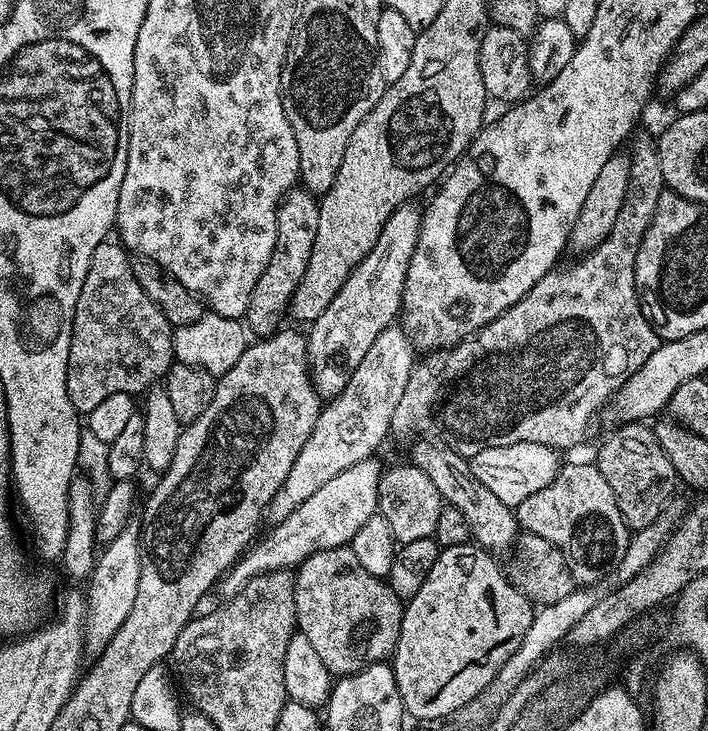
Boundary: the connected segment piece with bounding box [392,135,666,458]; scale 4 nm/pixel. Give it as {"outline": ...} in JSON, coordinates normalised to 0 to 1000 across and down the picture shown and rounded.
{"outline":[[[915,186],[897,187],[898,198],[890,204],[893,226],[890,227],[890,254],[884,260],[884,271],[879,276],[879,287],[867,304],[867,315],[836,345],[826,345],[823,350],[809,354],[804,367],[787,364],[770,375],[766,382],[742,402],[736,410],[726,413],[720,424],[715,424],[703,435],[698,435],[684,449],[677,449],[665,460],[648,468],[638,476],[626,480],[610,479],[603,483],[599,494],[589,497],[579,512],[579,523],[573,523],[573,534],[568,538],[568,546],[562,549],[562,561],[556,561],[554,573],[554,591],[558,595],[576,596],[582,585],[589,591],[589,598],[603,599],[610,605],[620,605],[631,610],[648,624],[664,627],[675,621],[675,616],[686,616],[692,610],[726,610],[732,605],[760,605],[766,610],[777,610],[787,616],[797,613],[814,613],[831,596],[831,584],[842,569],[847,557],[857,554],[869,543],[870,535],[887,521],[893,513],[904,505],[907,498],[924,484],[924,479],[932,475],[935,466],[921,450],[921,442],[910,430],[910,421],[904,416],[904,405],[898,399],[898,349],[907,337],[907,328],[912,326],[912,315],[927,291],[929,271],[941,261],[941,253],[931,227],[931,205],[928,193]]]}

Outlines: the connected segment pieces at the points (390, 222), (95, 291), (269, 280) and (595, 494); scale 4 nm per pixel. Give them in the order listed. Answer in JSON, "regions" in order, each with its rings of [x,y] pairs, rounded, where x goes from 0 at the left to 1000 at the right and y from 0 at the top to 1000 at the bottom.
{"regions":[[[[582,276],[569,279],[551,293],[551,298],[545,298],[545,309],[540,309],[540,320],[534,320],[528,342],[506,358],[483,397],[472,402],[472,413],[455,424],[448,438],[439,439],[436,449],[441,450],[434,450],[435,506],[453,549],[470,547],[489,534],[494,512],[506,506],[506,495],[517,490],[517,479],[528,473],[528,462],[534,462],[540,451],[555,447],[566,431],[573,378],[593,324],[596,290],[588,282]]],[[[144,332],[138,342],[133,342],[133,353],[127,353],[127,369],[121,369],[121,386],[116,386],[116,402],[110,402],[110,419],[105,424],[93,528],[99,550],[105,550],[107,562],[114,566],[133,561],[133,555],[155,544],[155,539],[184,539],[191,543],[208,536],[222,523],[230,521],[246,497],[246,445],[234,435],[234,430],[229,430],[229,424],[223,424],[223,419],[218,419],[206,397],[195,391],[182,341],[174,332],[158,332]]],[[[428,254],[412,257],[395,275],[395,286],[390,289],[387,347],[381,347],[381,358],[376,358],[370,380],[364,380],[359,402],[353,402],[347,449],[357,461],[381,460],[397,447],[395,436],[407,427],[407,416],[412,412],[415,397],[421,397],[421,386],[427,386],[427,375],[432,375],[438,342],[444,342],[444,320],[449,320],[451,286],[451,272]]],[[[798,633],[782,654],[782,659],[777,659],[777,665],[771,665],[771,670],[760,670],[760,676],[749,676],[749,681],[743,681],[743,687],[727,691],[726,699],[730,718],[740,728],[754,731],[760,736],[771,736],[782,747],[788,747],[788,752],[794,752],[794,758],[799,763],[799,774],[815,800],[846,800],[870,772],[879,769],[879,761],[887,751],[890,724],[886,714],[880,711],[873,692],[873,681],[869,680],[860,661],[846,647],[840,633]]]]}

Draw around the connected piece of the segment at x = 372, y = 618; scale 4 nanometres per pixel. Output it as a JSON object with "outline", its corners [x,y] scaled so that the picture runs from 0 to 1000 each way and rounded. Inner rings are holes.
{"outline":[[[496,747],[484,750],[468,750],[466,752],[455,752],[438,758],[417,778],[418,800],[415,802],[415,829],[418,830],[418,858],[427,867],[432,867],[432,874],[444,884],[444,891],[449,895],[449,900],[455,900],[458,910],[463,912],[470,926],[493,925],[496,919],[510,919],[520,908],[534,908],[547,904],[554,896],[554,891],[559,886],[562,878],[562,862],[568,851],[568,840],[571,839],[571,826],[564,815],[554,811],[552,804],[538,789],[523,785],[511,774],[511,769],[506,769],[506,763],[500,758]]]}

